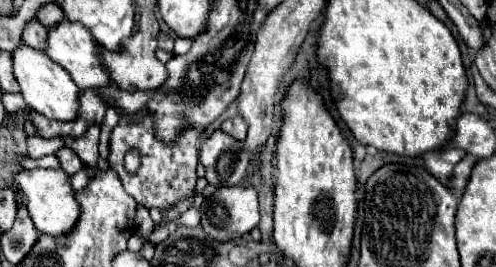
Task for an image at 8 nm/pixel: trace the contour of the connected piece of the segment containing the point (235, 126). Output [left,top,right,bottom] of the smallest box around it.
[221,115,247,139]

